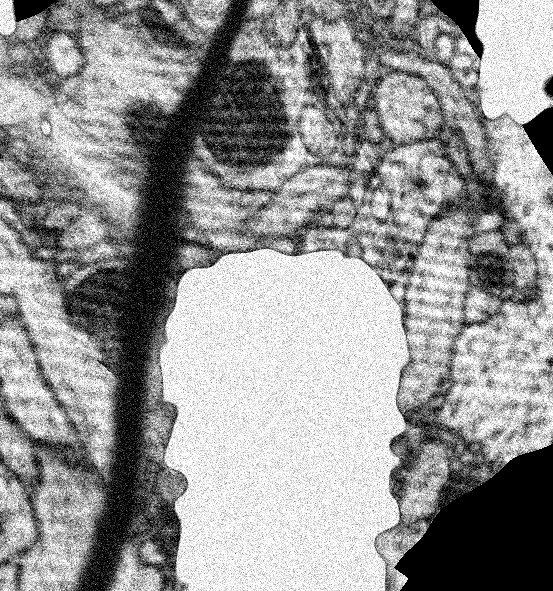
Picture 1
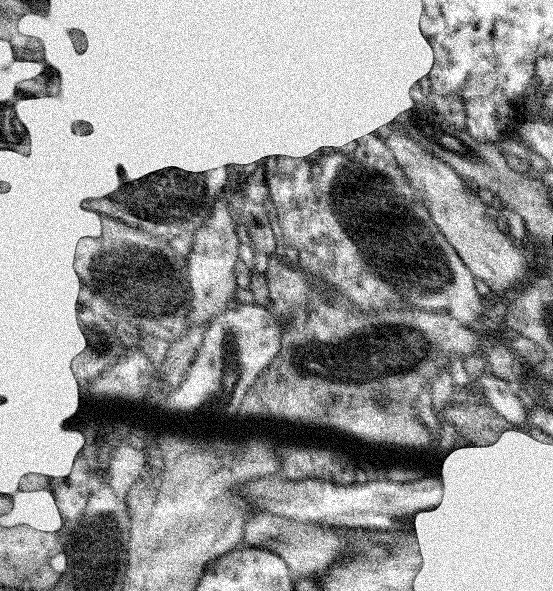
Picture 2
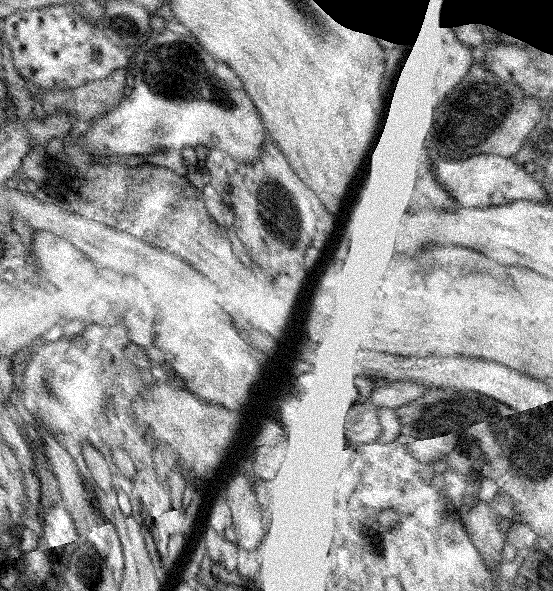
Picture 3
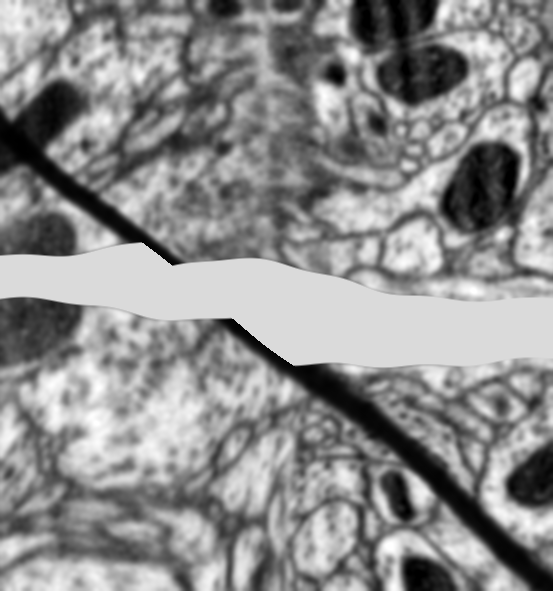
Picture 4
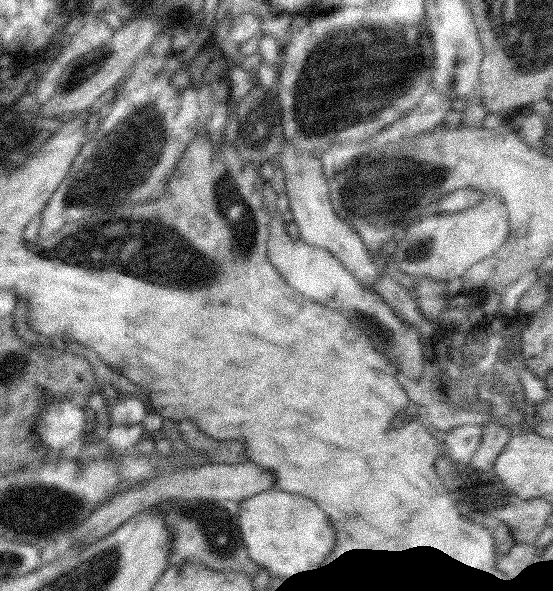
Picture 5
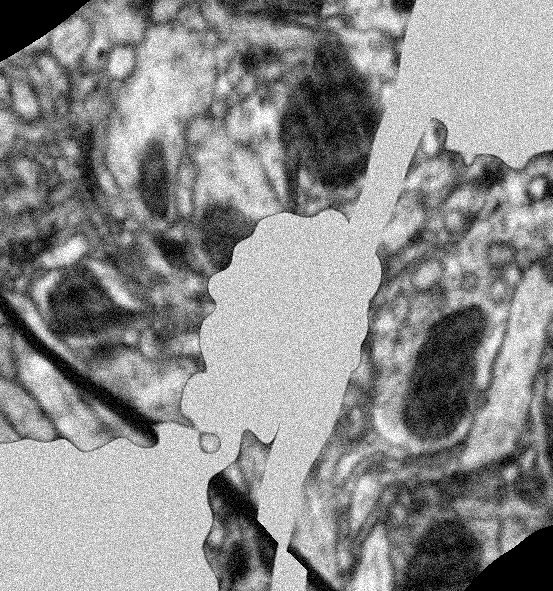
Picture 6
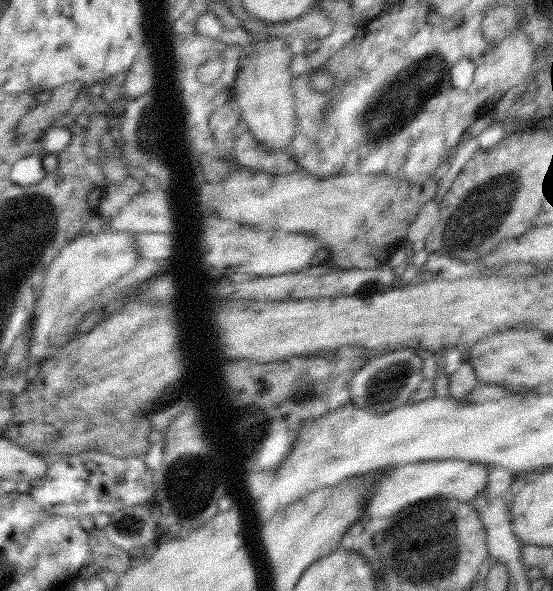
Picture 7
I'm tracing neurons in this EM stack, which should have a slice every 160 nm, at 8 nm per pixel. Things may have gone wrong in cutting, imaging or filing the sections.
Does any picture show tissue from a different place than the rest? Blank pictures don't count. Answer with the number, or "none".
4

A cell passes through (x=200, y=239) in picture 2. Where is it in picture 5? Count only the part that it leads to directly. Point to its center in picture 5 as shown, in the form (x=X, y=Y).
(x=309, y=207)

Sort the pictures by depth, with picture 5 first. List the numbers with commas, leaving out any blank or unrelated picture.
5, 2, 6, 1, 7, 3

